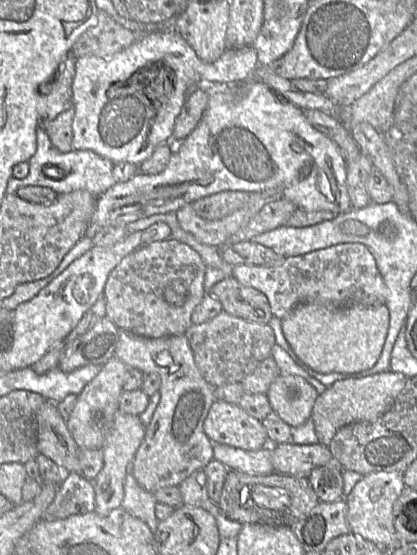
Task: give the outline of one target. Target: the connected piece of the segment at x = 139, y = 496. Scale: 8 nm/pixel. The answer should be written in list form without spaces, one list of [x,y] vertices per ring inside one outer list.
[[[129,470],[124,480],[121,508],[145,522],[154,534],[159,522],[155,515],[157,503],[155,494],[142,488]]]

